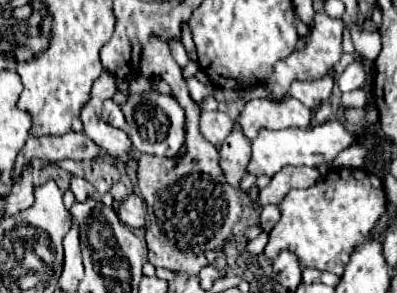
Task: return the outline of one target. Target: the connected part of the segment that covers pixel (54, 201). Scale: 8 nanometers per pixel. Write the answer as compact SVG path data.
M53 179L39 185L35 189L35 203L19 213L21 223L29 223L31 227L43 229L49 233L55 253L55 271L63 265L63 237L69 231L69 213L63 205L63 193Z

